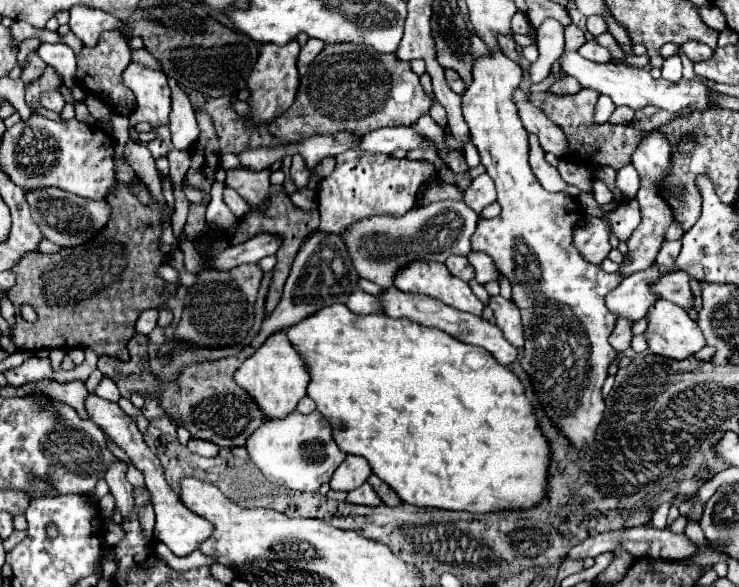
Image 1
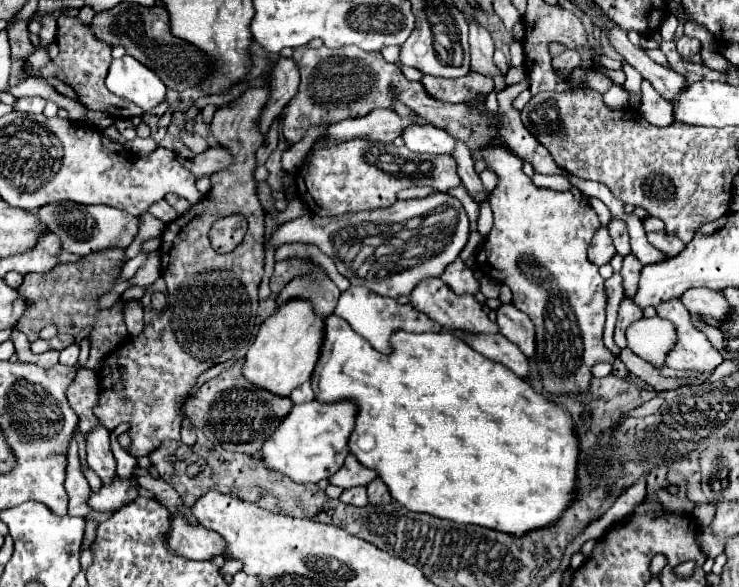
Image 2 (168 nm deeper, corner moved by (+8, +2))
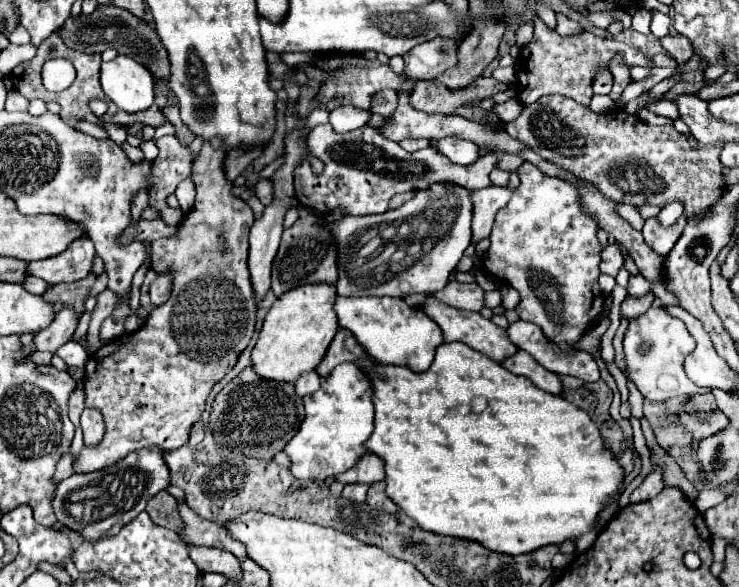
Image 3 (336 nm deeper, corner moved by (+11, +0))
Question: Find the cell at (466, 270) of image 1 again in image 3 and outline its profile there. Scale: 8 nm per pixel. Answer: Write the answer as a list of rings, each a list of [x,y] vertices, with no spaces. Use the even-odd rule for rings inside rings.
[[[452,281],[442,291],[438,291],[434,297],[462,311],[480,311],[484,307],[484,291],[476,283]]]

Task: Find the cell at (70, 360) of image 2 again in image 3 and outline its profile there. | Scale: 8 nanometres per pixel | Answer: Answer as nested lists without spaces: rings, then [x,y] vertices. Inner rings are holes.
[[[74,340],[69,341],[56,351],[56,355],[64,360],[68,367],[84,367],[89,359],[86,350]]]

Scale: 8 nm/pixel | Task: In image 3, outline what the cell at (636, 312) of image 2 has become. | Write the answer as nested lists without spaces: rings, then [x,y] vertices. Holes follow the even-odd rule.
[[[652,291],[646,293],[644,297],[626,297],[626,301],[622,303],[622,315],[628,319],[634,319],[634,317],[642,315],[644,311],[648,311],[654,299],[656,299],[656,295]]]

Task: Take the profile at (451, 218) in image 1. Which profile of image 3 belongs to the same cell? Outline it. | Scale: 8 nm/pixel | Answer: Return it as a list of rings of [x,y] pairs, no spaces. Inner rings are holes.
[[[434,183],[394,211],[366,217],[348,215],[326,225],[338,241],[338,295],[406,297],[410,293],[440,291],[470,245],[470,223],[470,191],[454,183]],[[370,243],[372,255],[366,251]]]

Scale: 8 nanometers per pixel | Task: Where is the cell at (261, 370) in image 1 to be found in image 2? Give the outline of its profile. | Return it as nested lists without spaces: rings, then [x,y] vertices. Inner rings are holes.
[[[291,301],[283,307],[275,309],[271,317],[267,317],[253,345],[247,351],[243,377],[261,389],[267,389],[279,397],[289,397],[291,391],[305,381],[311,379],[313,367],[319,359],[319,347],[323,341],[323,317],[317,317],[307,301]]]

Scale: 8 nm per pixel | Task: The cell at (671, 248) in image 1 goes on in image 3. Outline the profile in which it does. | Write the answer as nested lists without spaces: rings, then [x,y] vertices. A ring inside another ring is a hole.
[[[682,215],[674,225],[670,227],[662,227],[660,221],[656,217],[650,217],[646,219],[644,223],[644,229],[642,229],[642,235],[644,235],[644,241],[646,245],[656,251],[658,255],[668,255],[668,251],[672,251],[676,239],[680,239],[682,235],[682,229],[686,225],[686,215]]]

